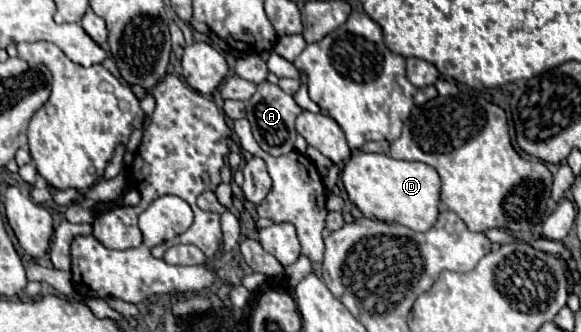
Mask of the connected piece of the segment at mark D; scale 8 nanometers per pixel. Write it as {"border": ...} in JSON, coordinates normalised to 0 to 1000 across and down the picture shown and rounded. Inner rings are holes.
{"border":[[[621,458],[608,464],[594,488],[587,536],[604,608],[625,639],[628,657],[687,669],[714,699],[735,699],[752,669],[759,536],[738,494],[680,482],[666,464]]]}

